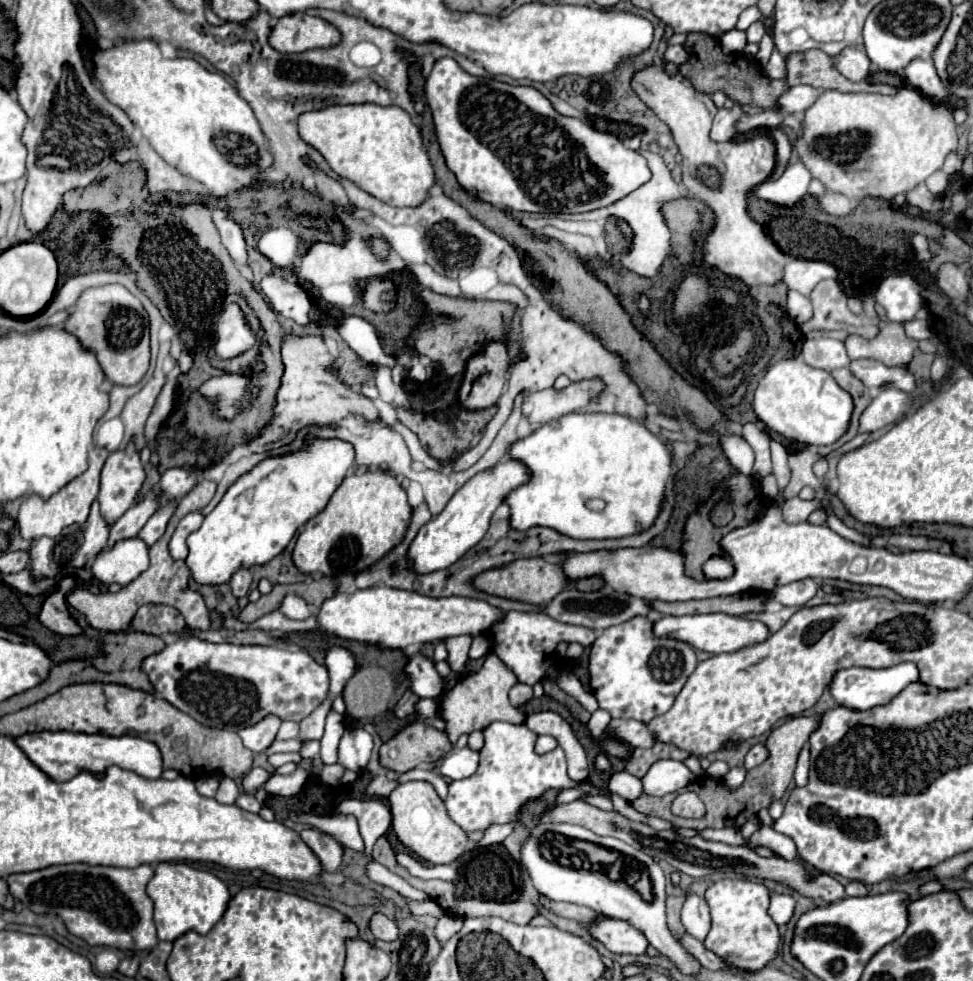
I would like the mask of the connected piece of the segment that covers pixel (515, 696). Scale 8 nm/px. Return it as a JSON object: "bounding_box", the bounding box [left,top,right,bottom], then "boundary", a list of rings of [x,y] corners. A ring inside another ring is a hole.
{"bounding_box":[511,684,533,706],"boundary":[[[515,684],[515,686],[511,688],[511,704],[513,704],[513,706],[521,706],[523,702],[527,702],[527,700],[531,700],[531,698],[533,698],[531,686],[527,686],[527,684]]]}

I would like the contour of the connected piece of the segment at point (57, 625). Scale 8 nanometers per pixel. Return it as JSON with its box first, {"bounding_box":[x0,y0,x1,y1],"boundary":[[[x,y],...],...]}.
{"bounding_box":[39,576,81,636],"boundary":[[[75,576],[63,578],[59,582],[59,588],[55,592],[51,592],[41,604],[39,620],[55,634],[65,634],[65,636],[81,634],[81,628],[77,626],[77,622],[69,622],[69,610],[65,604],[65,594],[71,588],[75,588],[75,584],[77,584]]]}

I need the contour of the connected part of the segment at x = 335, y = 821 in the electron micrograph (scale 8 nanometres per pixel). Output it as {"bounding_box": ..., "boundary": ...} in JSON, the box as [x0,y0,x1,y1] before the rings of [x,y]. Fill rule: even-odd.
{"bounding_box":[291,814,363,852],"boundary":[[[291,814],[291,820],[313,824],[319,830],[327,832],[329,836],[337,838],[343,846],[347,846],[347,848],[351,848],[355,852],[363,852],[363,840],[361,840],[355,816],[323,818],[323,816],[311,816],[311,814]]]}

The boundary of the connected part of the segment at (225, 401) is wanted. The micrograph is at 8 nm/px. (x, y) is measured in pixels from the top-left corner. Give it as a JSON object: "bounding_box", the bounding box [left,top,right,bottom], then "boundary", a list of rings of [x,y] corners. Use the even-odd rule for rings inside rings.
{"bounding_box":[201,374,249,418],"boundary":[[[225,374],[219,378],[211,378],[201,386],[203,396],[219,396],[217,400],[217,416],[233,418],[239,408],[249,404],[249,398],[245,394],[247,380],[239,374]]]}

